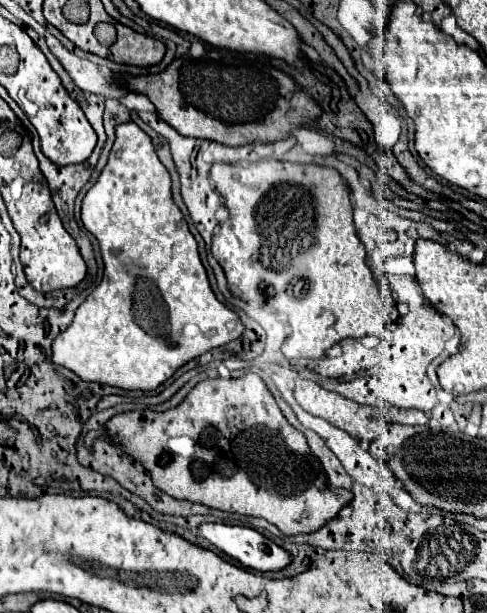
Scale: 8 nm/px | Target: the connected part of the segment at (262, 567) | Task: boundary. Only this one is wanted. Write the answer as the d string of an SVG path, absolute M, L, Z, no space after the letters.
M205 523L199 527L199 535L229 557L237 559L243 567L255 571L279 571L291 563L291 555L283 547L251 527Z

